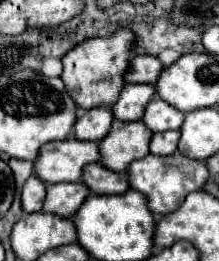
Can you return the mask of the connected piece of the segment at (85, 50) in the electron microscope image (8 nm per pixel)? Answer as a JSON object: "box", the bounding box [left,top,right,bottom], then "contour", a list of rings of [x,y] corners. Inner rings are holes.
{"box":[60,31,132,109],"contour":[[[118,31],[110,39],[90,39],[88,43],[80,43],[80,47],[74,47],[68,51],[68,55],[64,55],[64,71],[60,79],[64,81],[66,91],[74,99],[76,107],[94,109],[100,105],[112,105],[124,87],[122,73],[132,57],[132,35],[128,35],[128,31]]]}

